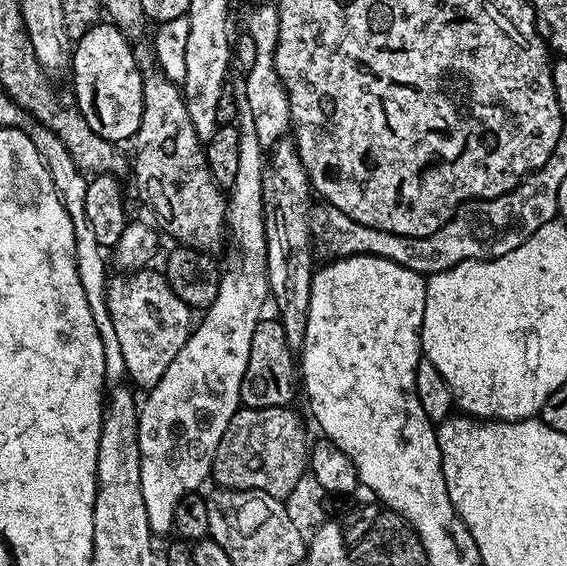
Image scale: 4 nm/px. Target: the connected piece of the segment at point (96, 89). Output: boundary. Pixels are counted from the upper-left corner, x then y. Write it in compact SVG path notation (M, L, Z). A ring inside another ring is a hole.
M97 23L73 44L73 71L73 102L88 121L88 129L115 145L133 140L142 120L142 71L134 60L131 40L113 23Z

